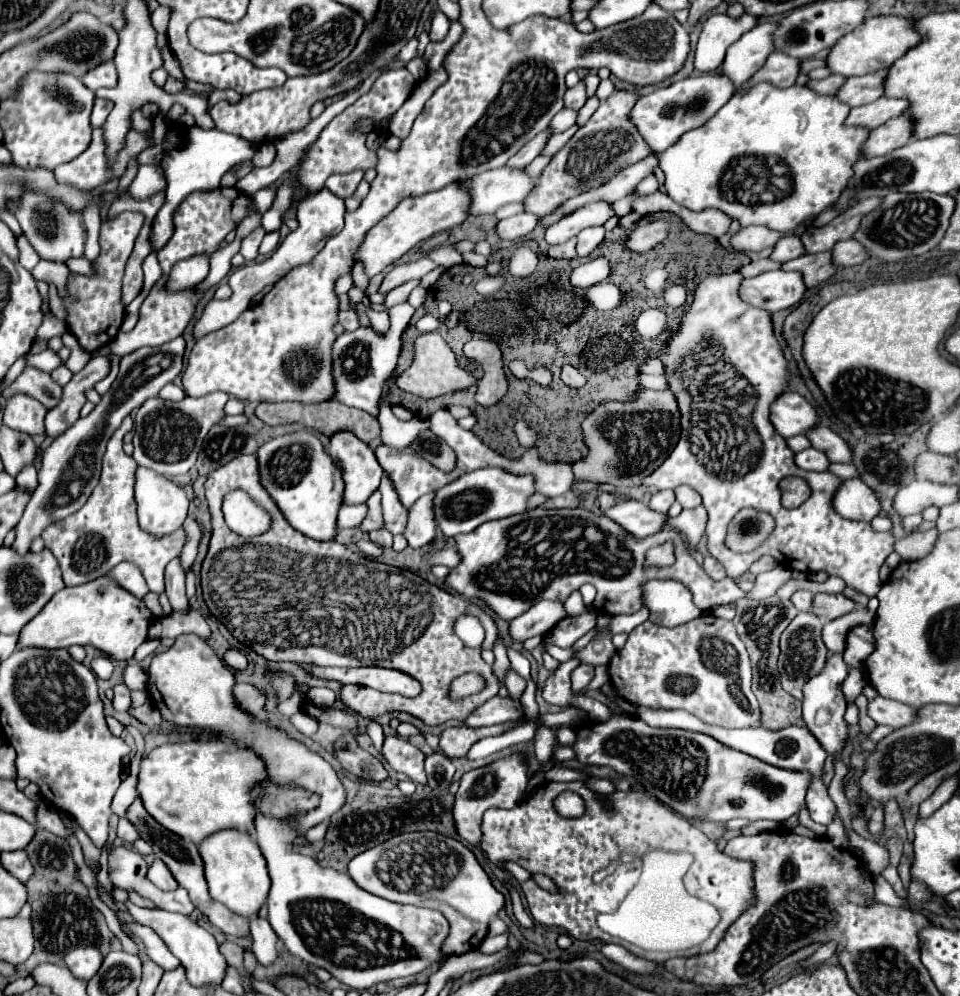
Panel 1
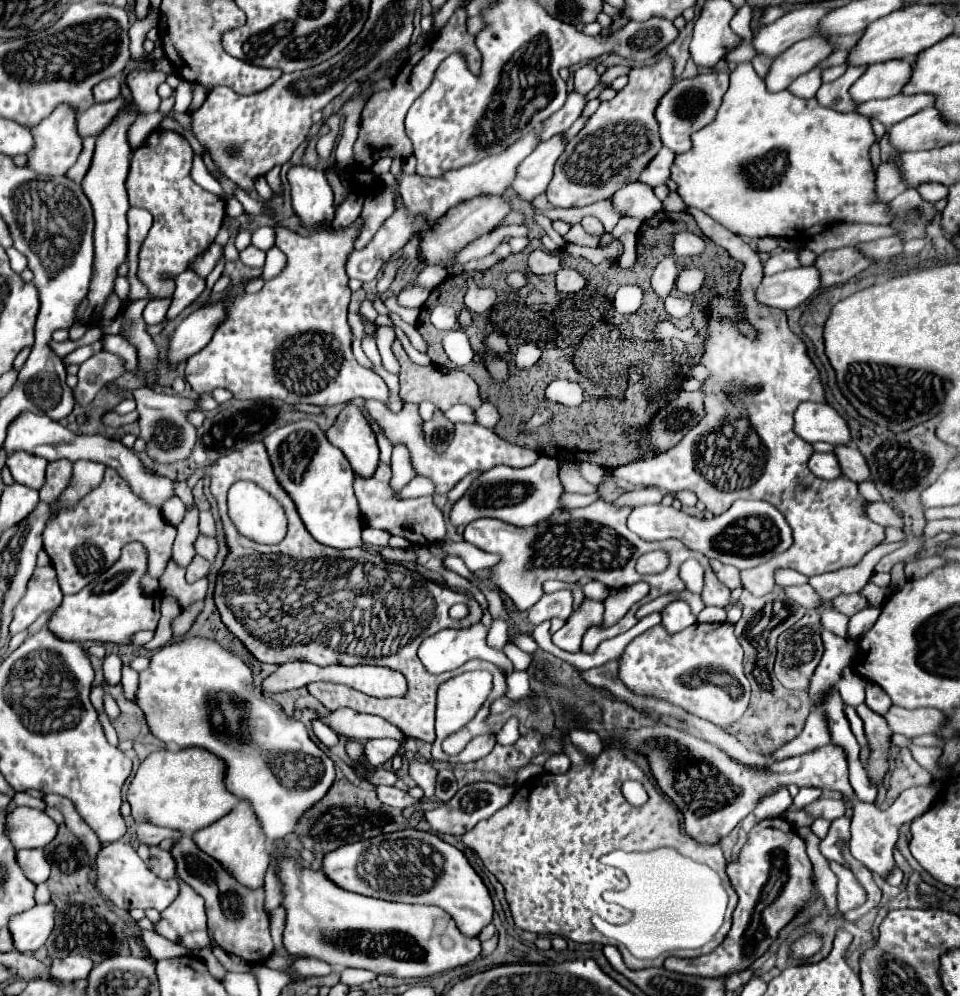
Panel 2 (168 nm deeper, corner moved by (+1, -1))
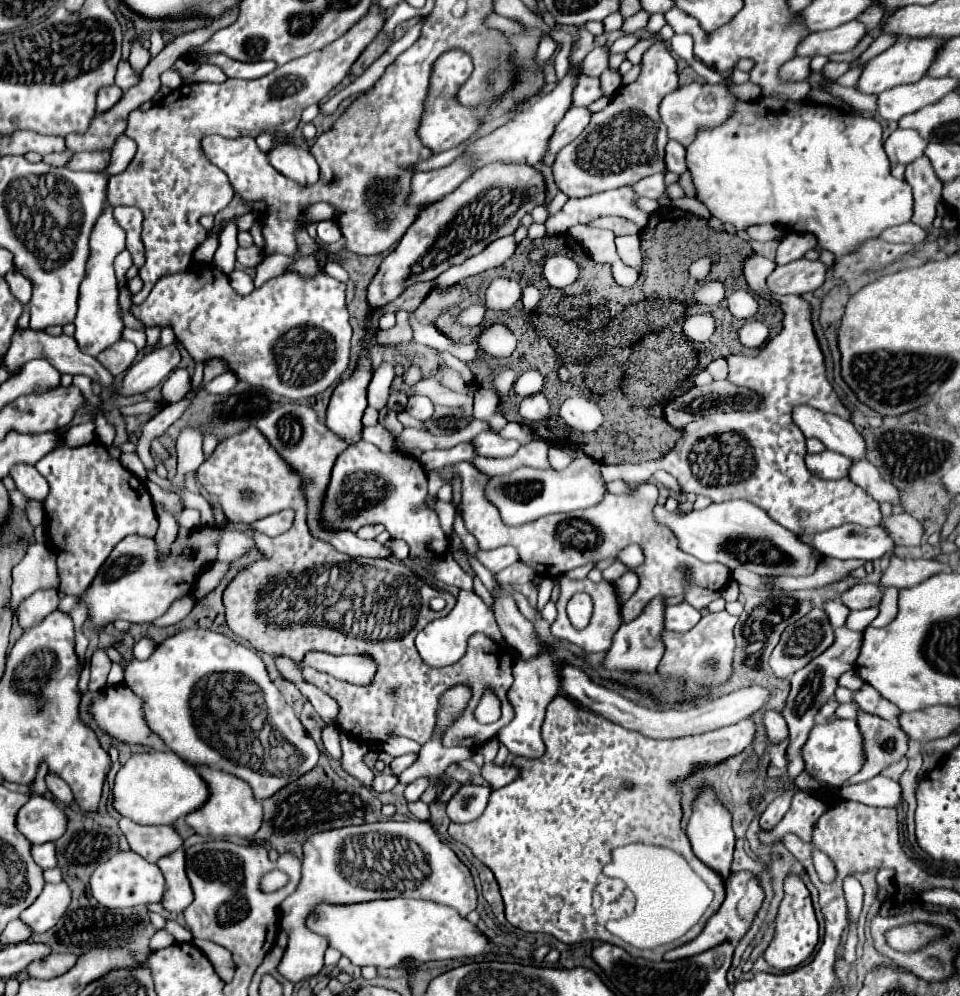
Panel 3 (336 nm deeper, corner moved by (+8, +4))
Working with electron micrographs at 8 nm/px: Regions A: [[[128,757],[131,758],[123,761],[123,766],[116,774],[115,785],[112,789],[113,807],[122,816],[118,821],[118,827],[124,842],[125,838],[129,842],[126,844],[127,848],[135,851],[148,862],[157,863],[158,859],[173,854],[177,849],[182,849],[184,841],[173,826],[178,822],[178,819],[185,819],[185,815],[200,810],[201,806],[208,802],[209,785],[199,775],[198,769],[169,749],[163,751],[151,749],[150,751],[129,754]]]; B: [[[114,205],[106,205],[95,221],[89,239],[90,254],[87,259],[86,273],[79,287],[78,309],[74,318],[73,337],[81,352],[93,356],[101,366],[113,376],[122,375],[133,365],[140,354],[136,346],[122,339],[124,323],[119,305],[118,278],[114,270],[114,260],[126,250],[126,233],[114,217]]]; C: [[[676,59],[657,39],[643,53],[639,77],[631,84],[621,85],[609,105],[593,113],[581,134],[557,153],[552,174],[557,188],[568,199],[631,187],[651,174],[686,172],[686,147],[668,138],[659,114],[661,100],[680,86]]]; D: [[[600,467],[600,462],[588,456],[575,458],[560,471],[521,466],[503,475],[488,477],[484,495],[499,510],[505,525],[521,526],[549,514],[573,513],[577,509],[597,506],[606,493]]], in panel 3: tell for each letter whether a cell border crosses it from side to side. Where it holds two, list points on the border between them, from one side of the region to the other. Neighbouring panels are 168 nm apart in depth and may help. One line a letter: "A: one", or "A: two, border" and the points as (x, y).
A: two, border (122, 817), (126, 816), (141, 824), (170, 824), (172, 826)
B: two, border (121, 339), (117, 339), (93, 356)
C: two, border (669, 139), (665, 144), (663, 154), (666, 171)
D: one

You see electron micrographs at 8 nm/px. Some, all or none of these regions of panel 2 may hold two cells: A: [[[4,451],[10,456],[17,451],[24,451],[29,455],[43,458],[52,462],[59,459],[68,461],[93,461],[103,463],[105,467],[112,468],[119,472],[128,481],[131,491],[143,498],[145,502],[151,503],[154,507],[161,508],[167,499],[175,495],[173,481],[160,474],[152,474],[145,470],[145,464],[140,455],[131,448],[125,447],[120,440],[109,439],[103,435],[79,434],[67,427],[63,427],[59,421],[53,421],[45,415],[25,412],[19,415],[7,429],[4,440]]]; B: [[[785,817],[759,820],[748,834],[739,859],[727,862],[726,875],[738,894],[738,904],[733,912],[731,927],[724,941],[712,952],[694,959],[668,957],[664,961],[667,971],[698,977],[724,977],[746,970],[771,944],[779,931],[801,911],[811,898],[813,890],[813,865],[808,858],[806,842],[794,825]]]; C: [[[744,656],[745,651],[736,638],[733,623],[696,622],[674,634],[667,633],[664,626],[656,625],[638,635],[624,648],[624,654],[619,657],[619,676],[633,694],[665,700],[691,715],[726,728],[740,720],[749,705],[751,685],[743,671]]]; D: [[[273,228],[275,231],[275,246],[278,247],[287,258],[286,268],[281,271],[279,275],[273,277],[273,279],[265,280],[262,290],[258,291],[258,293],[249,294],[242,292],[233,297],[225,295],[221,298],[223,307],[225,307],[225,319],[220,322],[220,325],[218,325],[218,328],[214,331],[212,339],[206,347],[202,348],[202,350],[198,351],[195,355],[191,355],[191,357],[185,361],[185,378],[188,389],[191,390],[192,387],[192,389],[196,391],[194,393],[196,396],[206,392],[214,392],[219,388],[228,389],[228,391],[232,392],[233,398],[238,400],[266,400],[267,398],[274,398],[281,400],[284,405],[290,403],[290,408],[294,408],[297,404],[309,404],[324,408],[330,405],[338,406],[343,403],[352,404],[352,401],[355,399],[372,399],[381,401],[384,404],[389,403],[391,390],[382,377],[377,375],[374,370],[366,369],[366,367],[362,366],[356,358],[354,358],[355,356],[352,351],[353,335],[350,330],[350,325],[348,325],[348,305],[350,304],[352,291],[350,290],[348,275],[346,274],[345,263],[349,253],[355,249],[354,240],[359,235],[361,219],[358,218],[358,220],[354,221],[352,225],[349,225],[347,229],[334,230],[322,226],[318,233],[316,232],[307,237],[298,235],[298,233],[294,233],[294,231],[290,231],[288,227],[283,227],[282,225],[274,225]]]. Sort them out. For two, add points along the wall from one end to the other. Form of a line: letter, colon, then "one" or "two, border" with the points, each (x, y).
A: one
B: one
C: one
D: one

